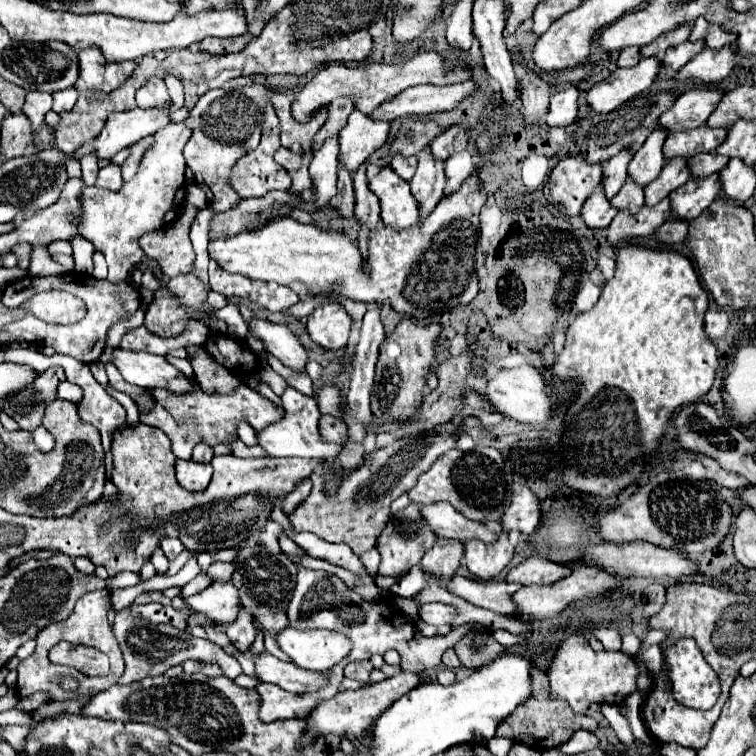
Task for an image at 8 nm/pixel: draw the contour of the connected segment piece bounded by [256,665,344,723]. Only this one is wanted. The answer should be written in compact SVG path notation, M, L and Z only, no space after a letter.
M336 665L334 669L330 669L328 671L328 675L330 675L328 687L324 687L316 693L294 695L294 693L288 693L288 691L282 691L282 687L278 687L278 685L258 683L256 691L262 697L260 719L270 723L270 721L280 721L280 719L304 719L304 717L308 717L310 711L320 701L332 699L340 691L342 669L344 669L344 665Z

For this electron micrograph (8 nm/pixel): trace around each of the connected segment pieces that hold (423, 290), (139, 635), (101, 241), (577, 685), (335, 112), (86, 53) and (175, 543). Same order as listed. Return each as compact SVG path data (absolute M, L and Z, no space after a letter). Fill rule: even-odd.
M472 175L462 183L462 187L456 193L440 199L436 209L426 217L426 221L420 227L414 225L404 231L394 231L390 227L384 227L380 231L374 231L370 235L370 251L368 251L370 275L362 271L362 255L360 255L356 241L348 239L342 233L324 231L314 225L298 223L290 217L272 219L270 223L258 227L258 231L242 231L234 237L210 241L208 255L228 273L242 273L242 275L248 275L250 279L276 281L280 285L294 285L294 281L298 281L312 295L326 291L338 297L362 301L362 303L386 303L388 301L396 313L422 321L426 317L440 315L448 309L468 305L476 297L478 293L476 269L484 263L484 253L480 245L480 227L478 227L478 215L484 203L486 203L486 195L480 191L478 177ZM334 283L340 283L338 289L332 289Z
M128 607L116 611L112 631L114 631L114 637L118 639L118 645L122 649L124 663L126 663L126 671L124 671L124 675L118 681L122 685L130 685L130 683L140 681L144 677L162 675L166 669L174 667L174 665L182 665L188 659L218 663L228 679L236 679L242 673L242 667L234 659L234 655L226 653L218 645L214 645L214 643L210 643L206 639L196 639L186 629L176 629L172 625L156 625L156 623L150 623L150 621L138 617L138 615L132 615L132 611Z
M184 121L176 125L170 123L154 135L154 145L146 151L136 177L124 183L118 193L98 187L82 189L82 211L74 221L78 225L78 233L104 253L108 261L106 279L110 283L126 283L130 269L144 257L138 245L138 237L148 231L156 231L158 227L166 227L166 223L176 219L182 211L186 195L186 161L182 151L190 135L192 131Z
M570 635L558 643L546 675L550 681L552 697L566 701L574 713L584 715L592 703L622 703L630 693L638 691L636 679L640 673L634 657L622 651L596 653L584 637Z
M344 97L342 99L336 99L334 103L328 105L328 119L322 125L322 129L318 131L318 135L314 137L314 145L310 147L310 153L318 151L320 145L322 145L322 141L326 141L328 137L336 137L338 135L340 127L346 125L346 119L348 119L348 115L350 115L352 109L354 109L352 101L350 99L344 99Z
M90 47L78 53L78 65L80 75L78 83L74 83L78 93L110 93L118 85L122 85L134 71L134 61L122 61L122 63L106 63L102 57L102 51L98 47Z
M170 537L162 539L162 541L160 541L160 547L162 547L164 555L168 557L168 561L174 561L174 557L184 549L184 545L180 543L180 539L170 539Z

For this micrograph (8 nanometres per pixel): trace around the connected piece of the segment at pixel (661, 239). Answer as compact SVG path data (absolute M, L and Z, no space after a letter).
M670 219L656 231L656 239L658 239L658 243L674 245L674 243L682 243L686 233L688 233L688 223L686 221Z

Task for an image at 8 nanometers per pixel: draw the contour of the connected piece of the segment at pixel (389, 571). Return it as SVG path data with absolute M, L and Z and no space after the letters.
M410 503L408 507L404 507L402 511L396 511L396 515L390 517L390 521L386 523L384 531L378 535L378 543L374 545L382 557L380 561L380 575L388 575L388 577L400 577L402 573L406 573L410 567L418 565L422 555L436 543L436 535L432 531L432 527L422 519L420 507Z

